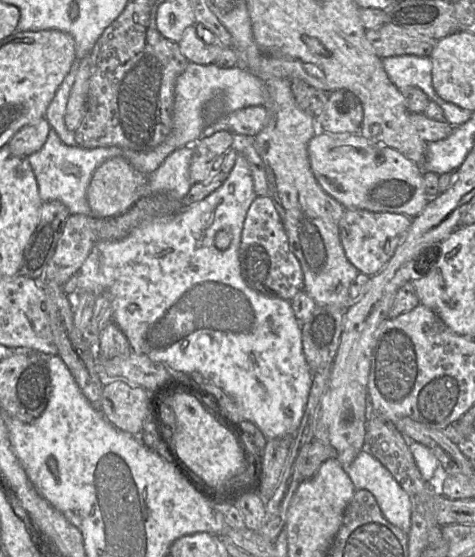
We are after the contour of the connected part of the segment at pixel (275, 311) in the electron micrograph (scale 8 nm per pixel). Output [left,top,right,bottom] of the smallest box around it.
[77,154,312,440]

